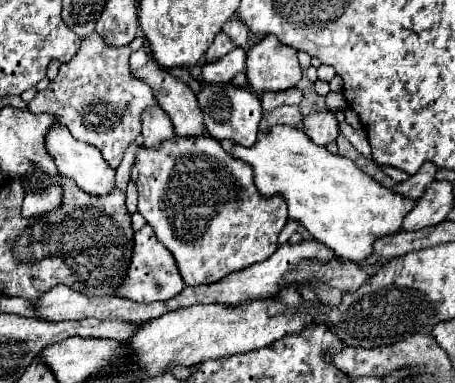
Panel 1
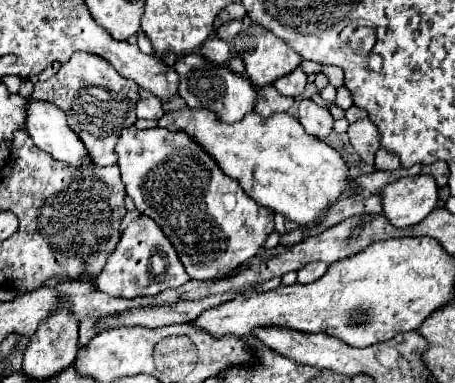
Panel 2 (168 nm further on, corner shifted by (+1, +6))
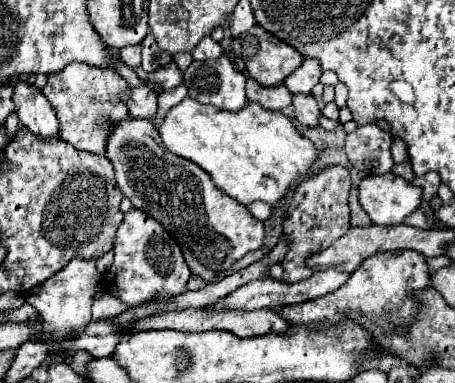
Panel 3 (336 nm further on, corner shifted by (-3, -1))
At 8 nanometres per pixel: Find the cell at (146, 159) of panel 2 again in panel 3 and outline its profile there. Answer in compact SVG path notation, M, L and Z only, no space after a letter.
M128 116L128 120L120 120L120 124L112 128L106 158L114 166L120 192L130 198L132 206L156 218L170 232L180 244L192 274L212 280L238 258L260 248L264 224L252 218L240 202L220 192L200 166L168 152L160 142L160 134L152 120Z

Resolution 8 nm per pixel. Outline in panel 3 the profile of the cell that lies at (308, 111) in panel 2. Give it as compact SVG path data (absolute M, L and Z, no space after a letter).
M294 94L292 96L292 108L294 108L294 118L300 124L306 124L310 128L318 126L318 118L320 118L320 106L314 100L312 94L304 96L304 94Z

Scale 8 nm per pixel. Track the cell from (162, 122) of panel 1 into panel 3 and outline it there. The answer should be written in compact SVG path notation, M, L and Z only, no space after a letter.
M136 86L128 90L128 96L124 96L124 102L128 104L128 112L134 118L148 118L152 120L156 116L156 94L146 86Z

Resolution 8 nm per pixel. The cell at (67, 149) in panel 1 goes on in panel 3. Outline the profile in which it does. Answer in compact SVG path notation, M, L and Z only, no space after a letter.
M16 80L12 100L16 104L22 126L26 126L32 134L40 138L58 136L56 112L36 86L28 84L26 80Z

